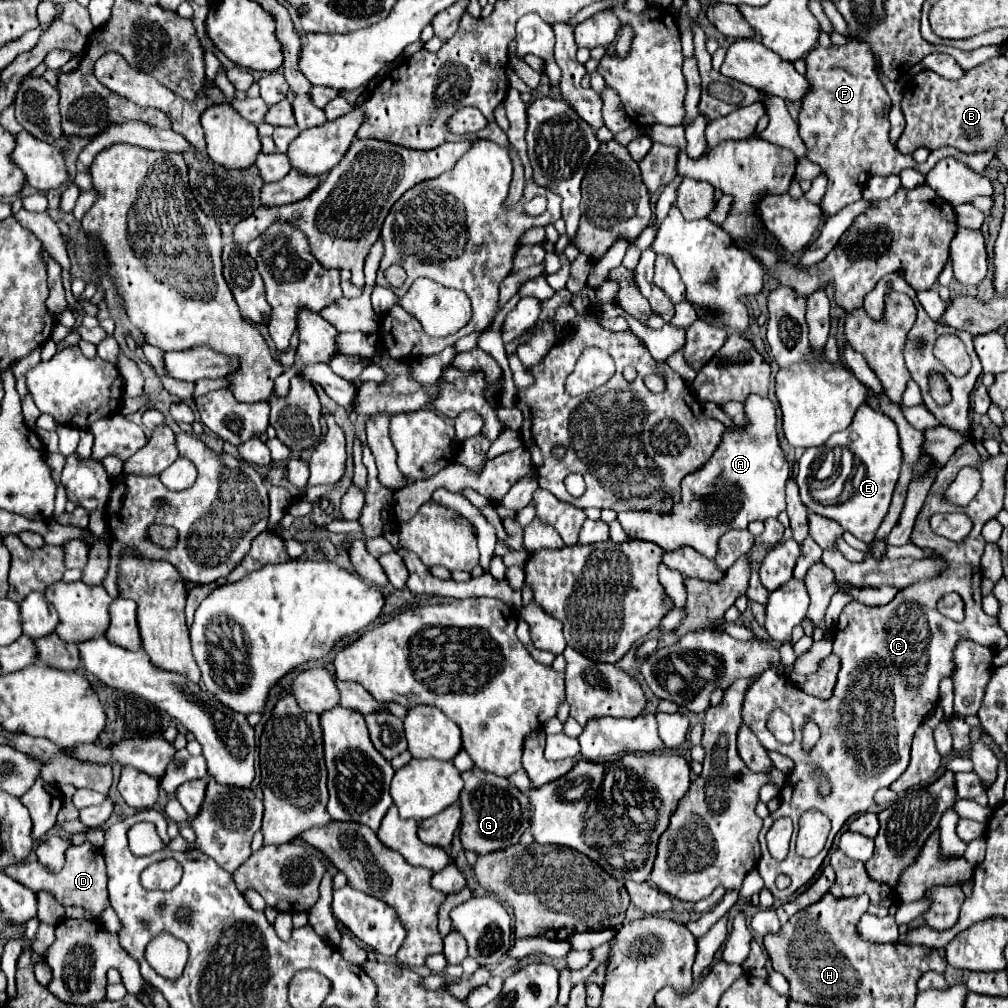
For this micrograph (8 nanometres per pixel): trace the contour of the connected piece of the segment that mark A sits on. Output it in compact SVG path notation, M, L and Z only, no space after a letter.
M756 394L746 400L744 408L750 418L750 426L746 426L746 432L730 432L728 430L724 434L722 444L714 452L712 460L708 460L698 472L688 474L682 480L682 502L678 502L676 508L672 508L672 512L668 516L660 516L660 514L652 514L652 512L644 512L644 510L642 512L626 510L626 512L618 514L616 520L620 522L624 532L630 534L630 538L654 542L666 550L676 550L680 546L692 546L694 550L698 550L706 558L714 558L716 548L718 548L718 540L722 534L726 534L728 530L734 530L734 528L746 528L752 520L766 520L766 518L778 516L780 512L786 510L784 486L790 476L790 464L786 462L784 452L778 444L776 408L770 400L756 396Z

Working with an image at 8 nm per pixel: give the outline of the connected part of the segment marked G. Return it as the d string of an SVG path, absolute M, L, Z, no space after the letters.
M468 770L462 774L462 778L464 778L464 790L460 794L460 806L462 806L460 840L464 850L472 850L476 854L488 854L518 844L520 836L526 830L530 830L532 810L528 804L528 796L520 792L508 778L500 778L490 772L478 770L476 778L476 770Z

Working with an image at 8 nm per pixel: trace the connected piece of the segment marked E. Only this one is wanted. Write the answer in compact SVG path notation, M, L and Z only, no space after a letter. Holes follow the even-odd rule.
M864 404L862 408L858 408L852 424L844 432L832 434L826 444L822 444L820 448L808 448L802 454L802 458L798 460L798 478L796 478L800 486L800 498L810 512L836 520L844 530L854 534L858 540L870 544L874 540L878 526L888 514L902 462L904 458L900 450L896 424L888 416L878 414L872 406ZM844 448L852 454L850 464L842 462ZM828 454L840 460L840 474L836 474L836 478L820 482L816 478L816 470L820 470Z

